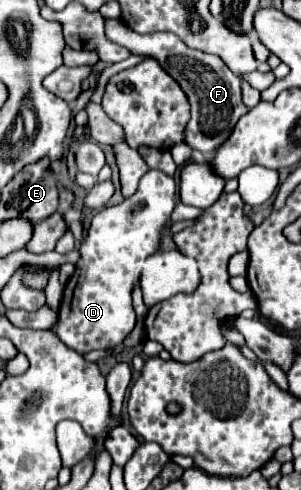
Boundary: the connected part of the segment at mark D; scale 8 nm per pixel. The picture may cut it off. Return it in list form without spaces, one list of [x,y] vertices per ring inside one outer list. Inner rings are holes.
[[[149,170],[137,192],[117,206],[99,210],[79,246],[79,260],[75,274],[65,284],[57,336],[75,352],[103,350],[121,344],[135,328],[135,312],[131,304],[133,288],[139,284],[143,262],[153,252],[159,252],[161,232],[167,226],[175,208],[175,182],[161,170]]]

